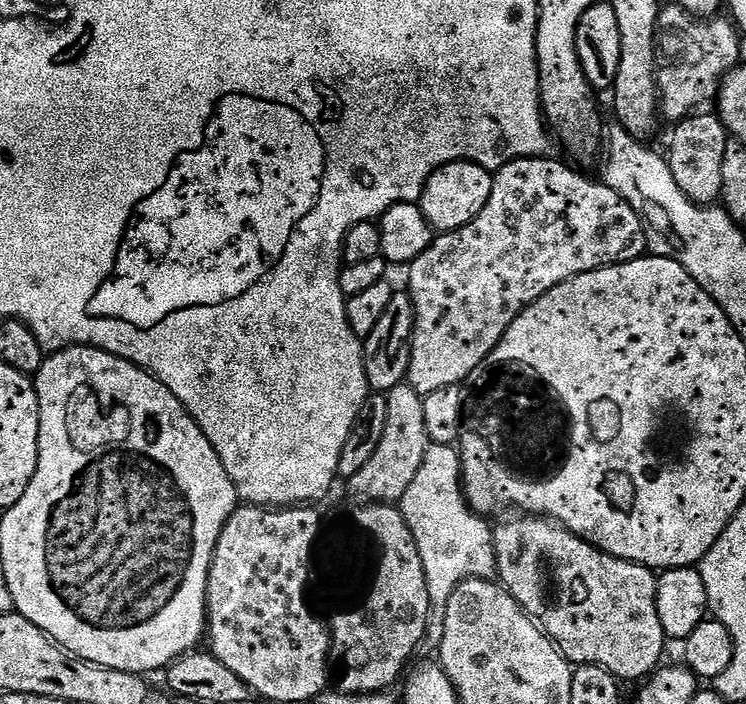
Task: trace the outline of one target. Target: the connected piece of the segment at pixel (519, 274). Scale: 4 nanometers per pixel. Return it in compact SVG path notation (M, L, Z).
M547 155L527 156L521 160L511 160L509 164L495 169L492 177L490 202L486 202L486 206L482 206L482 214L478 214L478 218L474 218L474 222L470 222L458 230L437 235L433 239L432 245L422 254L418 254L418 258L414 258L412 264L407 265L408 285L406 285L406 291L414 306L414 328L406 382L419 396L426 397L434 390L442 390L442 386L463 384L470 372L476 366L481 365L486 356L498 346L498 342L506 334L506 330L514 322L514 318L518 318L518 314L522 314L522 310L528 305L538 298L542 298L542 294L554 290L554 286L558 286L578 274L586 274L599 268L609 268L615 264L634 262L639 256L645 255L648 247L646 225L640 219L640 215L632 209L630 202L626 202L624 196L619 196L617 192L610 190L610 186L606 186L599 179L591 180L590 177L583 176L582 173L575 172L572 168L567 168L560 160L548 159Z

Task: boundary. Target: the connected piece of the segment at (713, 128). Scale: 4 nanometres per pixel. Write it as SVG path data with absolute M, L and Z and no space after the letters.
M693 114L679 121L672 132L672 145L666 151L670 174L686 198L701 206L712 206L720 199L722 190L722 157L729 142L728 130L719 115L700 116Z

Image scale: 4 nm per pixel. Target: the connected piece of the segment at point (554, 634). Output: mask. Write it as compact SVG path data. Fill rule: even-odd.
M520 514L517 520L496 524L492 544L496 547L496 576L499 583L532 617L549 640L573 666L597 664L621 681L640 680L652 675L661 663L666 637L658 619L657 573L645 566L611 556L588 544L563 524L539 514Z

